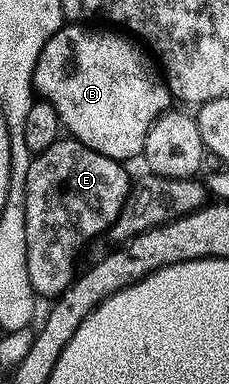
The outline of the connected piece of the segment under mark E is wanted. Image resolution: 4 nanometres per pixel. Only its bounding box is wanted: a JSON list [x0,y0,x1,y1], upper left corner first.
[26,137,133,299]

